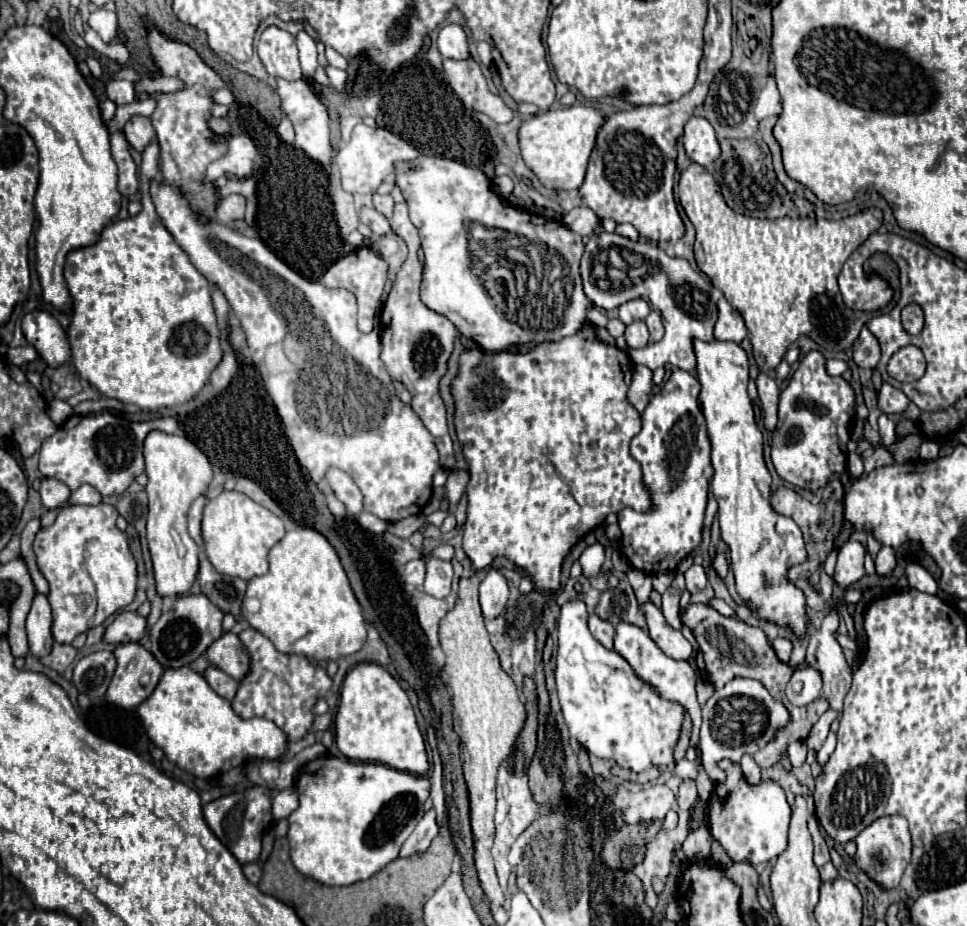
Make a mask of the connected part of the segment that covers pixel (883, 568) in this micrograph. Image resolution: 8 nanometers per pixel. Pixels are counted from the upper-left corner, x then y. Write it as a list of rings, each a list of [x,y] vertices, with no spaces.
[[[883,546],[875,558],[875,568],[879,576],[889,574],[895,568],[895,552],[891,546]]]

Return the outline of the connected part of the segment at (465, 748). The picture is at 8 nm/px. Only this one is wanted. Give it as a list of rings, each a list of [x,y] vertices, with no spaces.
[[[475,572],[471,578],[461,578],[459,582],[459,600],[453,610],[447,612],[447,616],[439,624],[439,640],[443,646],[443,652],[447,656],[445,660],[445,672],[449,676],[449,688],[453,692],[453,722],[455,722],[455,732],[459,734],[461,746],[459,746],[459,756],[461,756],[462,769],[465,772],[465,782],[471,800],[471,828],[473,828],[473,842],[475,842],[475,866],[479,872],[479,880],[483,886],[485,896],[489,898],[491,904],[503,906],[503,890],[499,886],[493,858],[491,858],[491,846],[495,838],[495,824],[493,824],[493,814],[495,814],[495,778],[497,778],[497,768],[499,764],[511,754],[513,744],[525,724],[525,706],[519,700],[517,688],[513,680],[501,670],[499,658],[489,642],[489,634],[485,630],[483,614],[479,610],[479,596],[477,596],[477,586],[481,582],[481,574]]]

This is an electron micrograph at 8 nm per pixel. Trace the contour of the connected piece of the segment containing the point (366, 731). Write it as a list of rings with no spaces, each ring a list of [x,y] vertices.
[[[361,662],[347,674],[333,729],[338,749],[350,760],[379,762],[411,774],[425,774],[429,770],[425,742],[411,702],[385,666]]]

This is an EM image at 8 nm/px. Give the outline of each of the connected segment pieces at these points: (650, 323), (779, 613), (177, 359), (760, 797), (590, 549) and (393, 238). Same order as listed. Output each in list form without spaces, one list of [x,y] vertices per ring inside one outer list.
[[[651,312],[645,320],[647,328],[649,328],[649,334],[651,334],[651,342],[657,342],[663,338],[663,322],[661,322],[661,316],[657,312]]]
[[[695,340],[693,342],[695,358],[697,358],[697,380],[701,384],[701,410],[707,422],[709,440],[711,440],[711,462],[715,468],[711,488],[719,502],[719,524],[721,524],[721,538],[729,548],[731,568],[737,580],[737,592],[745,598],[753,608],[757,608],[759,618],[767,618],[777,624],[789,624],[797,634],[805,632],[805,596],[793,584],[787,582],[785,572],[793,564],[803,564],[807,560],[805,540],[799,526],[777,512],[773,512],[769,504],[771,496],[771,476],[763,462],[763,436],[755,424],[753,404],[747,396],[747,380],[749,380],[749,362],[745,358],[745,350],[737,342],[723,342],[723,340]]]
[[[153,140],[143,152],[139,170],[141,212],[127,220],[117,220],[103,228],[101,238],[85,248],[71,250],[65,262],[65,282],[73,298],[71,324],[67,338],[71,344],[71,362],[81,380],[87,380],[99,394],[133,404],[143,410],[175,408],[195,398],[209,380],[211,370],[221,360],[221,338],[209,294],[209,282],[191,264],[185,250],[163,226],[155,204],[151,202],[151,180],[159,180],[159,146]]]
[[[727,760],[719,762],[719,766],[727,772],[725,784],[717,784],[711,800],[709,800],[709,828],[711,836],[721,842],[721,846],[727,850],[733,862],[749,862],[749,864],[761,864],[777,858],[787,850],[787,830],[789,830],[789,820],[791,820],[791,806],[785,800],[785,792],[775,784],[775,782],[759,782],[757,786],[747,784],[743,778],[743,772],[737,764],[731,764]]]
[[[599,542],[587,546],[585,552],[581,554],[579,562],[581,562],[581,568],[583,568],[583,576],[585,578],[595,578],[595,576],[603,574],[603,562],[605,562],[603,546]]]
[[[391,232],[391,234],[375,238],[371,248],[389,264],[389,280],[393,280],[395,274],[397,274],[397,268],[401,266],[401,262],[407,256],[405,242],[395,232]]]

